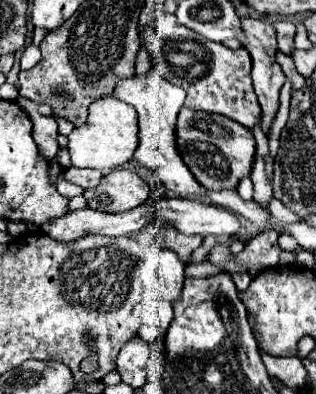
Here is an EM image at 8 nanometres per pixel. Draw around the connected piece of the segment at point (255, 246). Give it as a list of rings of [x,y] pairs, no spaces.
[[[275,231],[259,233],[251,239],[251,243],[245,245],[241,253],[233,253],[233,257],[237,257],[237,261],[241,261],[241,265],[245,265],[247,269],[253,265],[275,267],[297,261],[297,251],[283,251],[277,243],[277,237],[279,235]]]

